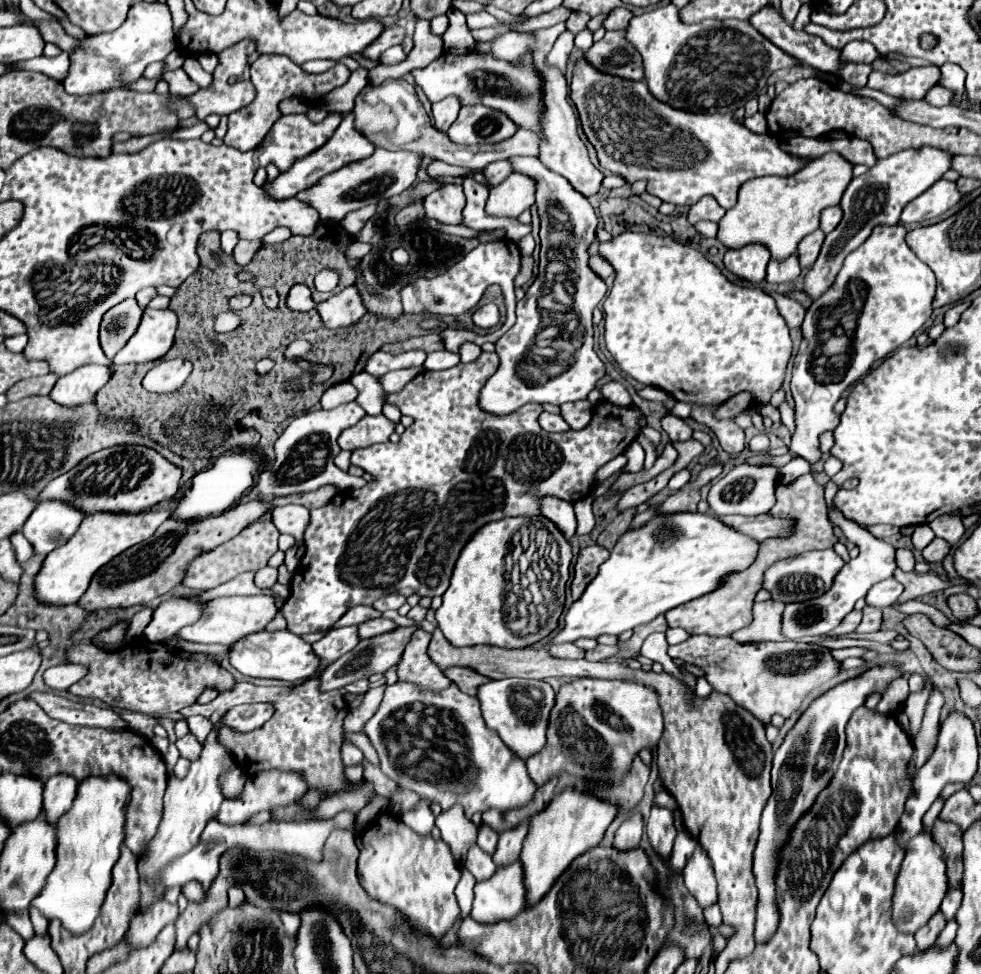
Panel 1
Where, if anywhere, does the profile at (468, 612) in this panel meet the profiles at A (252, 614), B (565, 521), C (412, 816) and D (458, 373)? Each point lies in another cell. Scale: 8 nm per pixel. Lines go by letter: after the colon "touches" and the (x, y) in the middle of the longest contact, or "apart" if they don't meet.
A: apart
B: touches (560, 530)
C: apart
D: touches (471, 538)

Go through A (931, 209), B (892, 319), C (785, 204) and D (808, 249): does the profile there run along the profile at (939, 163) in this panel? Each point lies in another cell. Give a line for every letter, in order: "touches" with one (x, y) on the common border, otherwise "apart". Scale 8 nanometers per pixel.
A: touches (917, 197)
B: touches (851, 252)
C: touches (845, 190)
D: touches (819, 251)

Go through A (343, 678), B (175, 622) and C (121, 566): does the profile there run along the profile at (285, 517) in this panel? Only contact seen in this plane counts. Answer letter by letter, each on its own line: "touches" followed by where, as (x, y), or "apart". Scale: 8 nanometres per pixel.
A: apart
B: apart
C: touches (293, 503)

